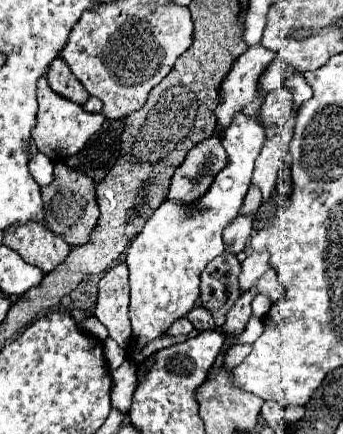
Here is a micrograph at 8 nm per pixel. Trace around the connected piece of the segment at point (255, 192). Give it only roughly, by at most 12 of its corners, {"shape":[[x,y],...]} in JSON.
{"shape":[[251,185],[241,215],[253,215],[261,205],[261,191]]}

